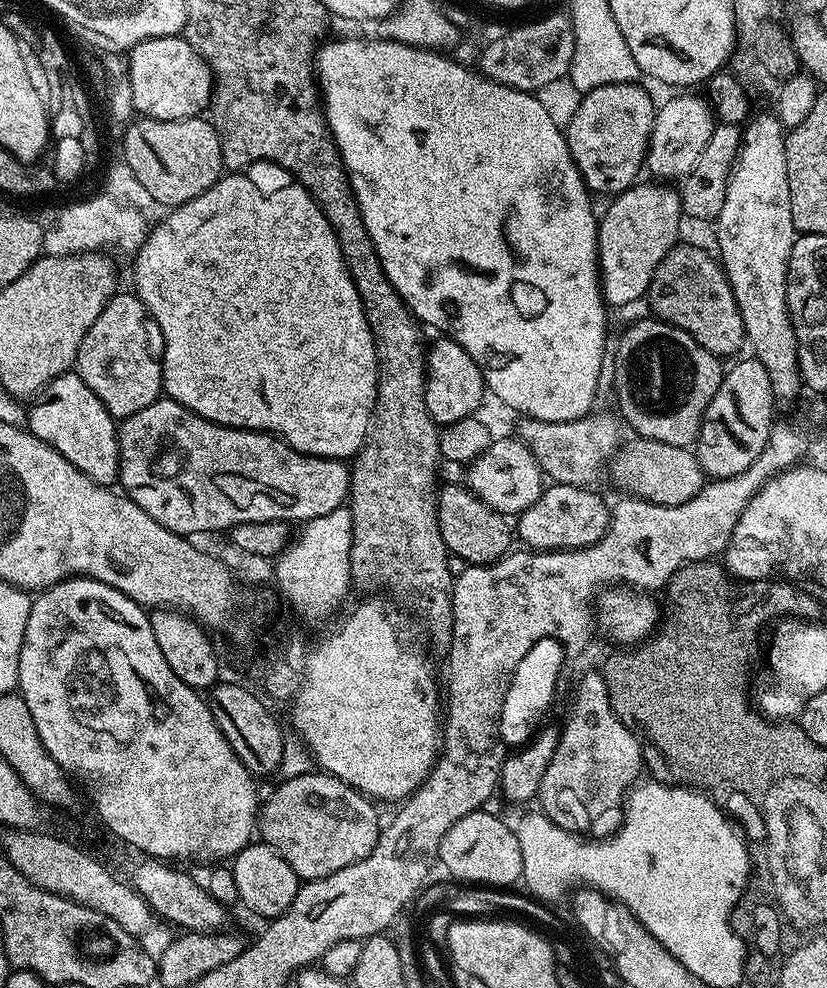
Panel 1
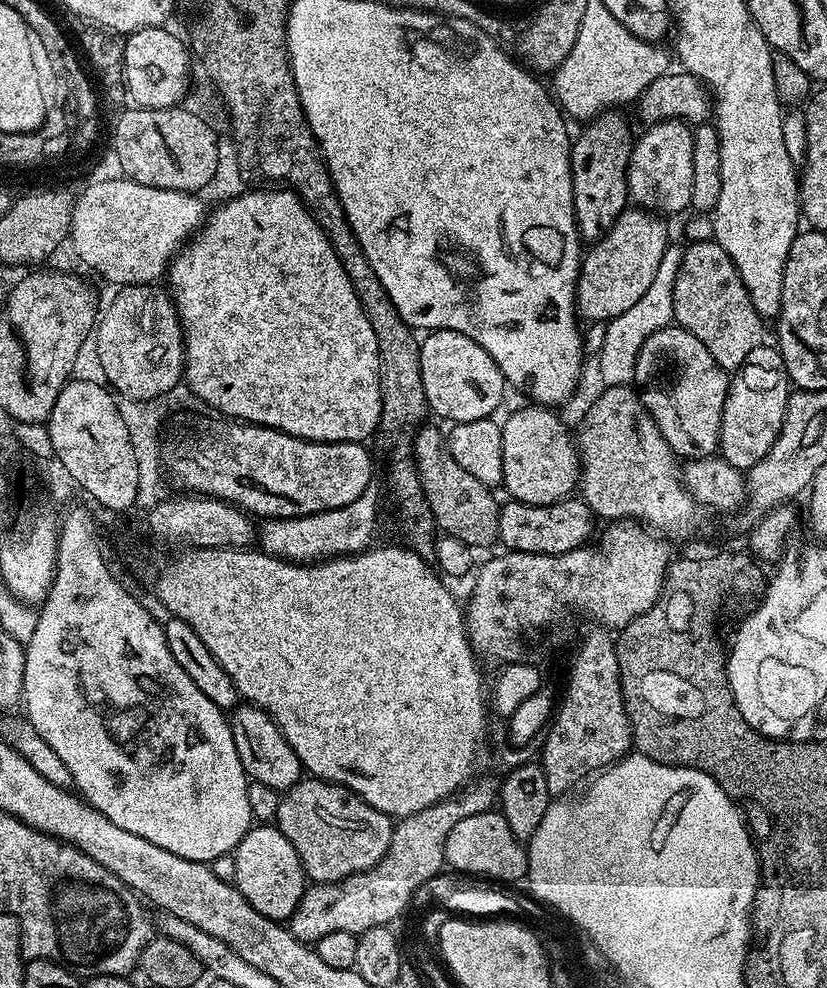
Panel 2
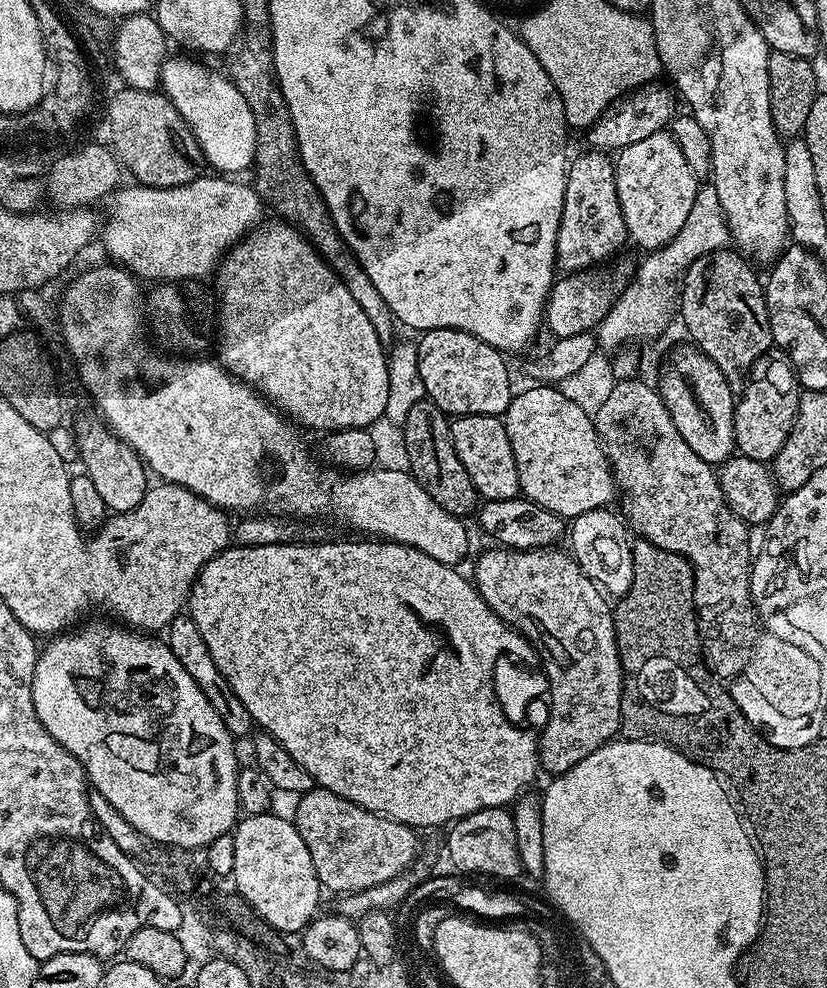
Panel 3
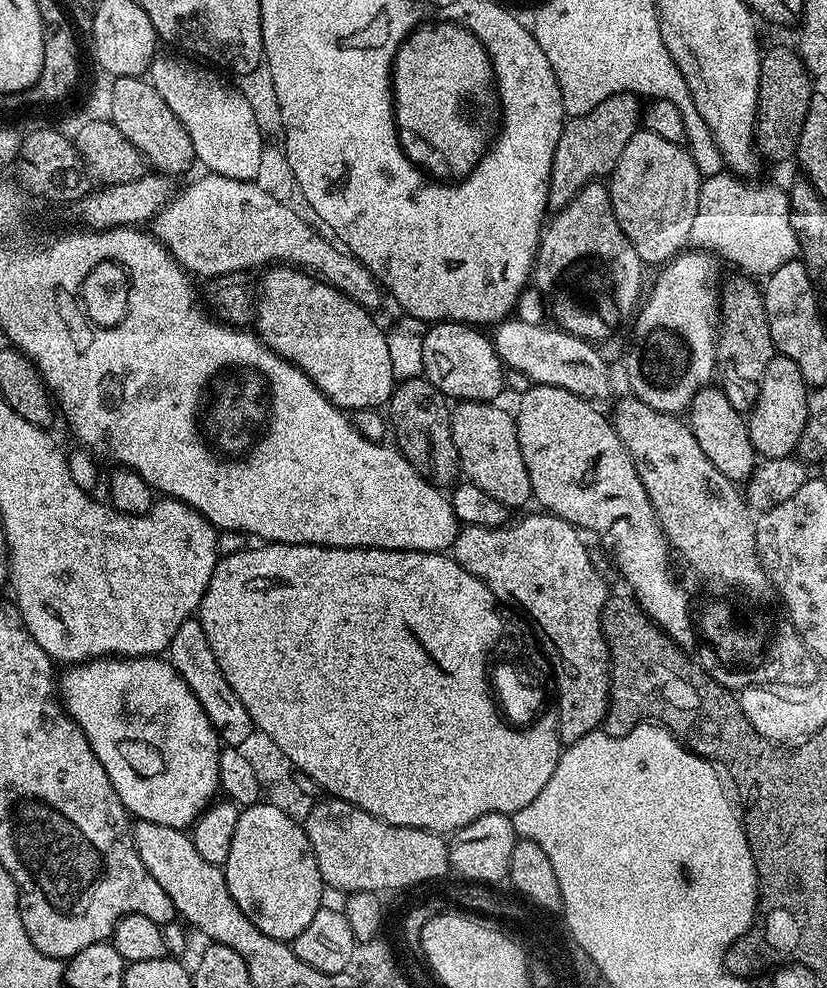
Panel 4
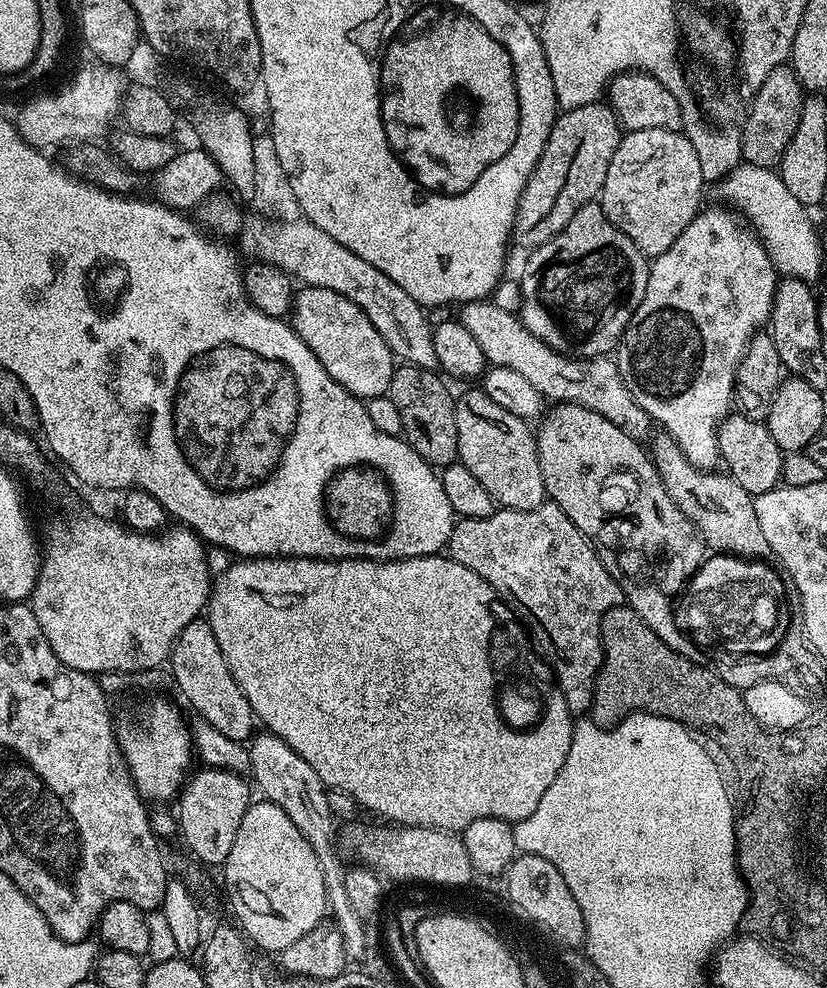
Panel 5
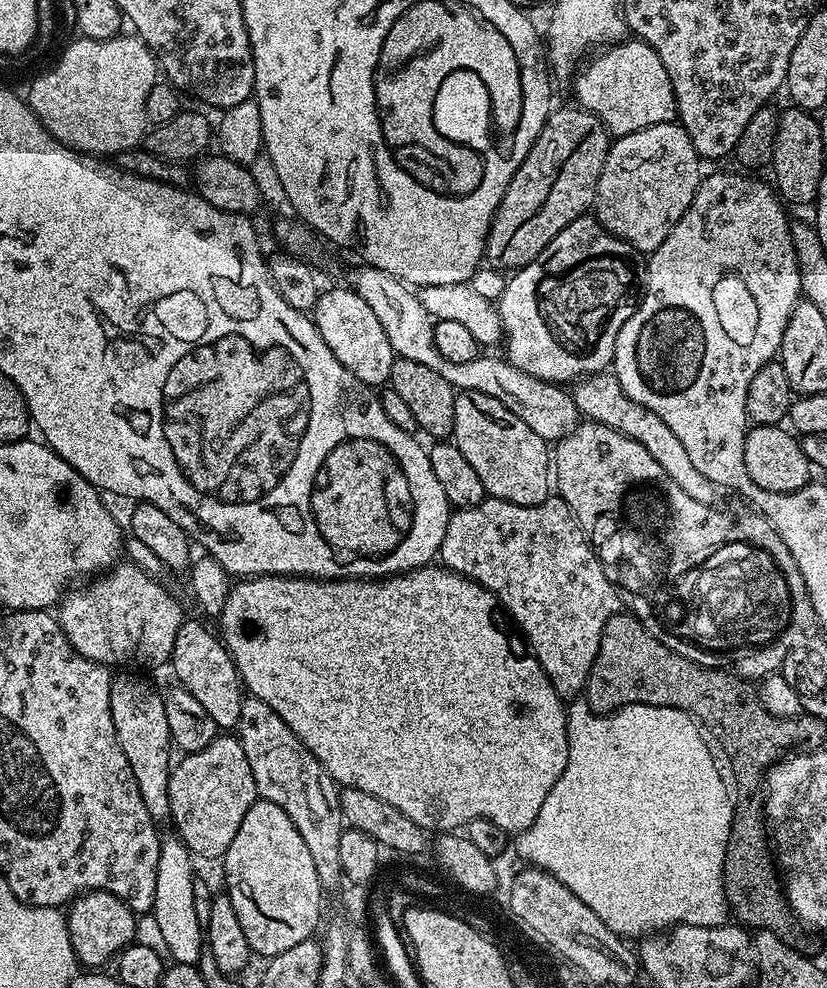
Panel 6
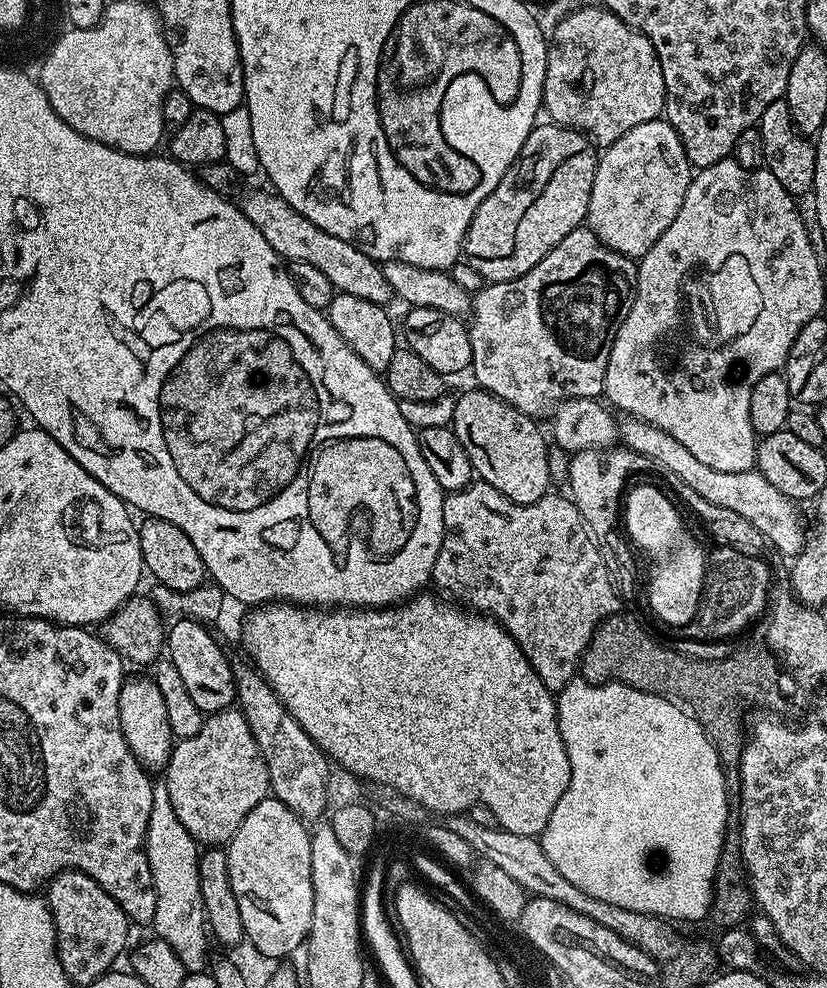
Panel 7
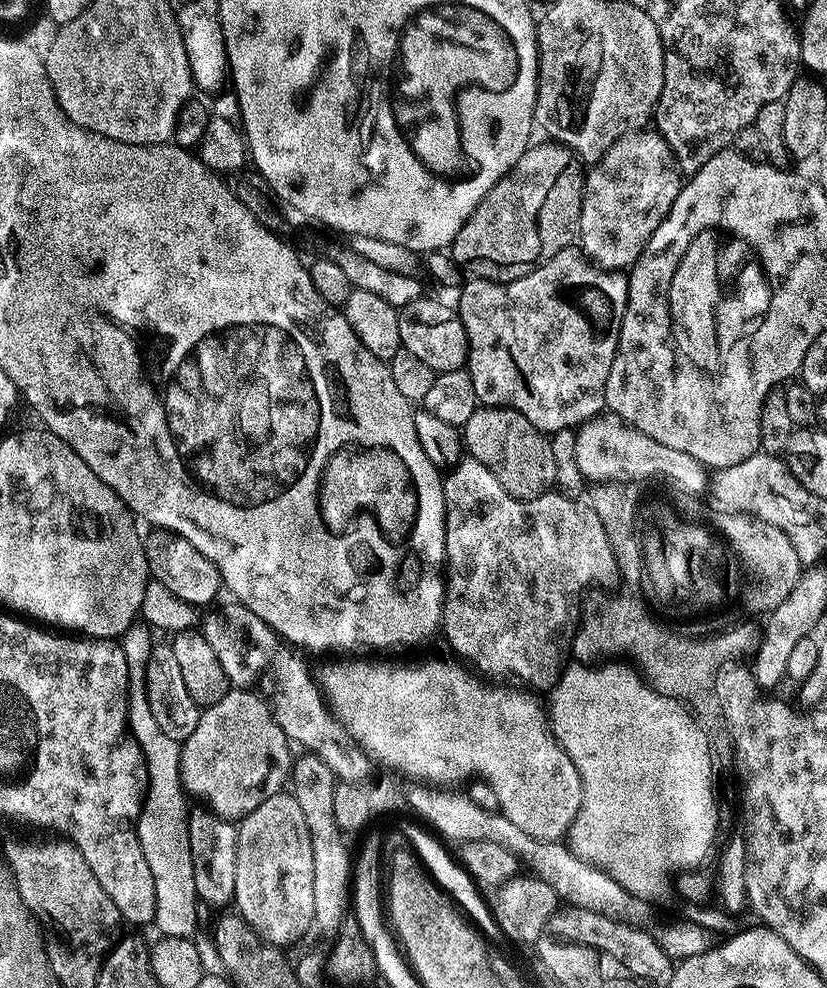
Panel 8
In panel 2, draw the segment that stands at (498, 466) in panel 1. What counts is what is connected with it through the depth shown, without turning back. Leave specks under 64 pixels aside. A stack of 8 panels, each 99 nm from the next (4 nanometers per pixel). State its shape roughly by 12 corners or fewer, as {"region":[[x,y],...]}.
{"region":[[548,406],[502,420],[502,488],[519,504],[567,500],[577,441]]}

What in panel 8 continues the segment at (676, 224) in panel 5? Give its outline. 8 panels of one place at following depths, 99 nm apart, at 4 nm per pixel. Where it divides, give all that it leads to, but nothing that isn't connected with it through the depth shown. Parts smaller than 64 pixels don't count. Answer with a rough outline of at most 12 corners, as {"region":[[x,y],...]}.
{"region":[[655,130],[584,178],[578,244],[628,270],[682,187]]}

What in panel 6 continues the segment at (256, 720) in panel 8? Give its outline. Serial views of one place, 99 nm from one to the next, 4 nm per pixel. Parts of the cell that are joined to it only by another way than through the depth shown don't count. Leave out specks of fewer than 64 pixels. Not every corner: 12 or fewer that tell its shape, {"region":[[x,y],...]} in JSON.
{"region":[[232,734],[181,755],[170,824],[219,861],[258,795]]}

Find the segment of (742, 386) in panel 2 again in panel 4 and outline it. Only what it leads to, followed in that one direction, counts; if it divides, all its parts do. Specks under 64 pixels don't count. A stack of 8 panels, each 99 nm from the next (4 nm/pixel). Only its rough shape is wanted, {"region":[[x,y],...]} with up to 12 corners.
{"region":[[774,354],[747,413],[757,457],[792,456],[810,385]]}

